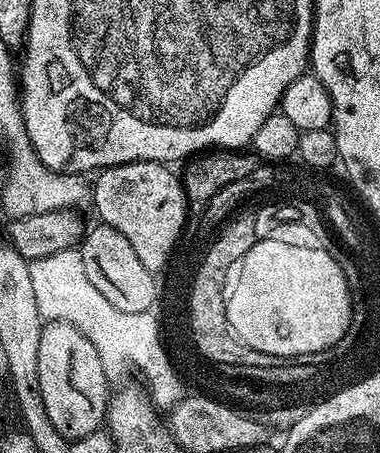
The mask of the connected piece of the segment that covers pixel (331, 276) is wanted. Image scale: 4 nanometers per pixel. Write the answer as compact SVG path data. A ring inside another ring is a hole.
M271 238L255 242L239 263L240 275L226 295L227 320L235 338L249 349L279 357L321 352L341 340L351 322L351 292L342 265L327 253L331 252L318 246L281 244Z

